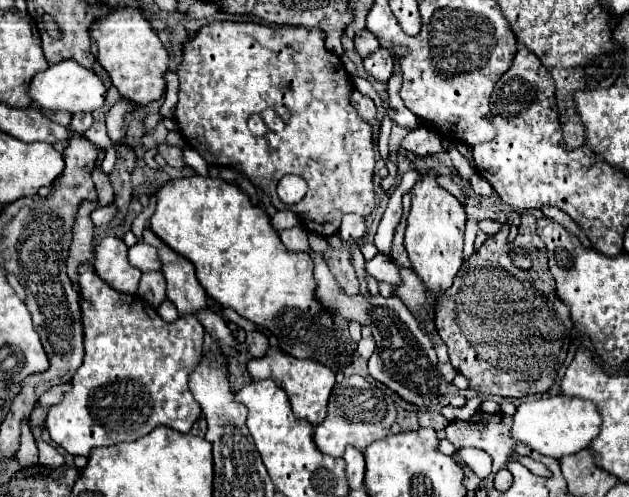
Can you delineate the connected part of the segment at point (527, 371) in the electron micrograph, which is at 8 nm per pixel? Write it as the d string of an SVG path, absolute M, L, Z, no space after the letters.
M526 214L520 222L514 248L532 256L530 270L518 270L508 254L508 224L490 236L476 254L472 254L458 270L452 288L438 300L436 330L448 346L452 366L470 380L470 390L484 394L498 394L510 398L522 398L528 394L546 392L566 358L572 334L572 320L568 308L556 296L554 278L548 272L548 258L544 242L536 232L536 216Z

